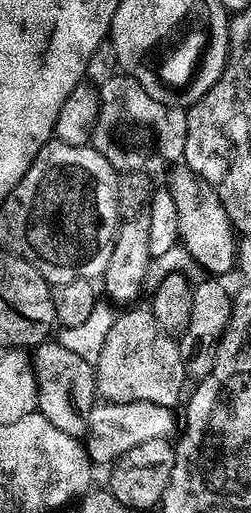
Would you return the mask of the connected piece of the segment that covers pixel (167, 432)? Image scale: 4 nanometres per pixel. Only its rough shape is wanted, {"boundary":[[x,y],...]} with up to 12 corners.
{"boundary":[[97,402],[86,454],[108,465],[142,441],[171,440],[173,408]]}

